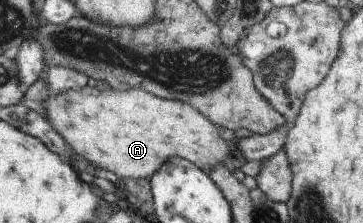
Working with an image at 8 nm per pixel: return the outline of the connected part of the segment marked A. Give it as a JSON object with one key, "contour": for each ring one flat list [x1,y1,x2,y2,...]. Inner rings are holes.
{"contour":[[97,87,84,88,65,92,64,95,50,93,44,101,46,120,69,142,69,145,83,157,81,160,104,167,105,170,123,177,152,177,169,160,180,157,192,161,204,171,216,168,223,162,225,156,235,159,235,150,232,142,220,138,217,125,213,125,203,114,192,105,181,100,162,98,141,88,128,90,99,91]]}

